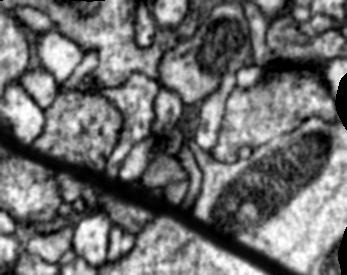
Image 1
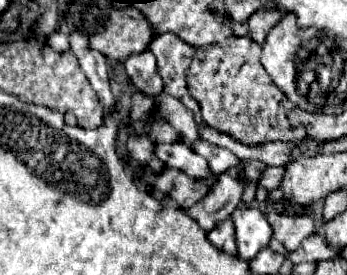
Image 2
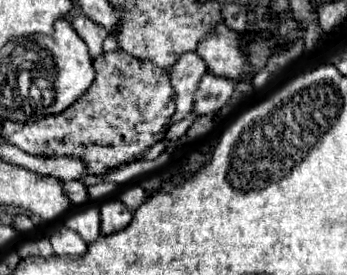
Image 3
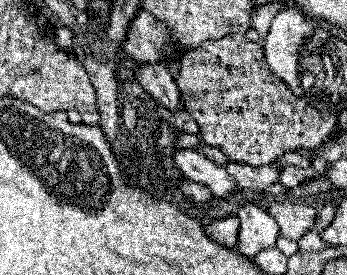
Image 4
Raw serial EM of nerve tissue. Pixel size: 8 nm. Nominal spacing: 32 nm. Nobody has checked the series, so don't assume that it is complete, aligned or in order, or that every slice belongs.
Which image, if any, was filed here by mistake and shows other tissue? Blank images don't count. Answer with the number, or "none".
none

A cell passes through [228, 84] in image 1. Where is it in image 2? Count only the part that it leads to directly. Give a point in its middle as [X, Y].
[93, 65]

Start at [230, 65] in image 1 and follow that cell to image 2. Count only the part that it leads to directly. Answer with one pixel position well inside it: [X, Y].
[117, 32]

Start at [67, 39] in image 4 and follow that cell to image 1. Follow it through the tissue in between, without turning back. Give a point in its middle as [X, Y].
[248, 78]

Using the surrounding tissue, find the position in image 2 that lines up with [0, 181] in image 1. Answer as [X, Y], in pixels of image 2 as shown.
[331, 157]

